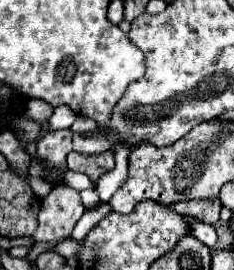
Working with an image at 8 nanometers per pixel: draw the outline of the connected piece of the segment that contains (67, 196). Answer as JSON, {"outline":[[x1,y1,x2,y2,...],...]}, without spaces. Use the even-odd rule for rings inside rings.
{"outline":[[57,184,41,202,39,226,31,238,35,242,43,242,47,238,55,238,55,242,61,242,65,238,71,238,73,226,83,216,83,212,85,206,79,192,65,184]]}

